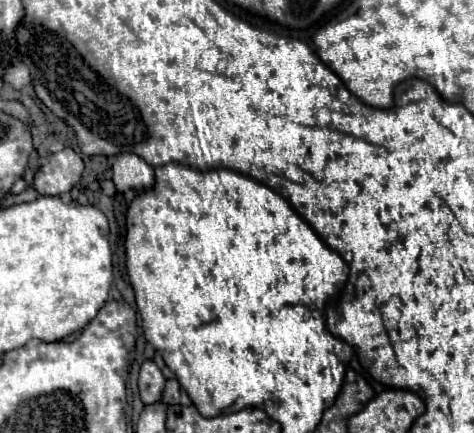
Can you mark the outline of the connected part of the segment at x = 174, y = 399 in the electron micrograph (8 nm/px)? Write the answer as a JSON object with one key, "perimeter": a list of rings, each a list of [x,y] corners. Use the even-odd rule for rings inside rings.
{"perimeter":[[[176,379],[166,381],[166,389],[162,395],[162,401],[166,405],[190,405],[190,399],[186,395],[186,391],[180,387],[180,383]]]}

